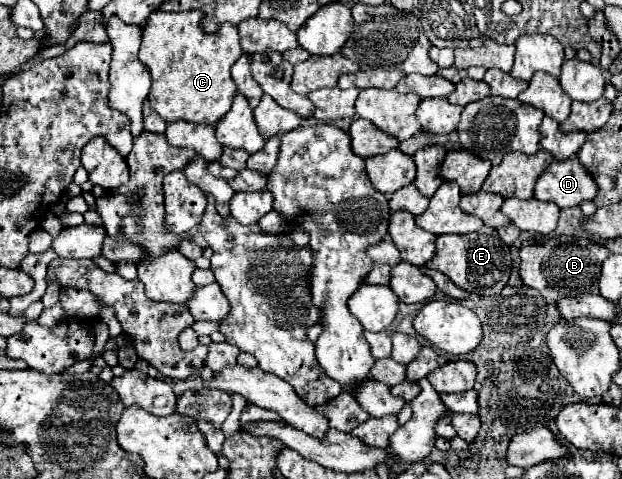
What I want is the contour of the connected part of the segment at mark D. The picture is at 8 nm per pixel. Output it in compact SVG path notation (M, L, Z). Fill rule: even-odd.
M577 157L567 161L553 161L535 185L535 199L553 201L559 209L569 209L585 201L593 201L595 195L597 185L587 169L579 165Z

